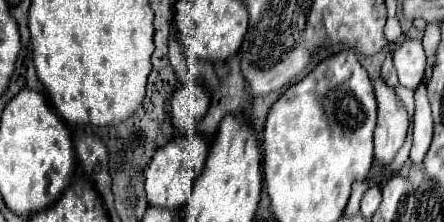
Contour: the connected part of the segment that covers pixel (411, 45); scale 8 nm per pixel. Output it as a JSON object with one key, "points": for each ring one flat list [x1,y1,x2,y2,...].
{"points":[[407,39,393,59,399,83,409,89,416,89,425,76,425,51,419,39]]}

